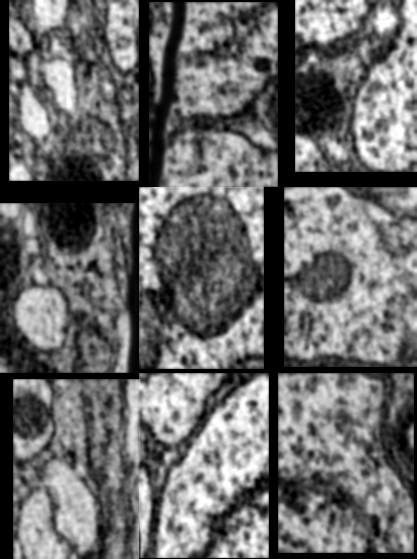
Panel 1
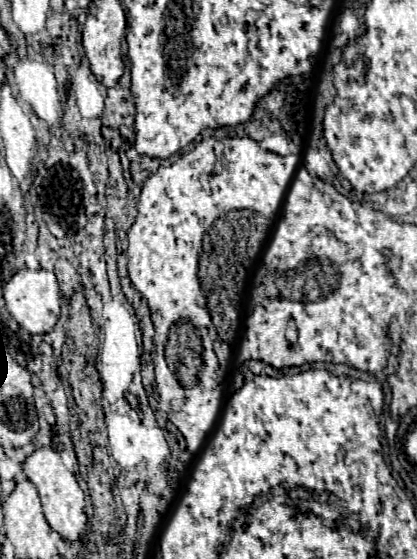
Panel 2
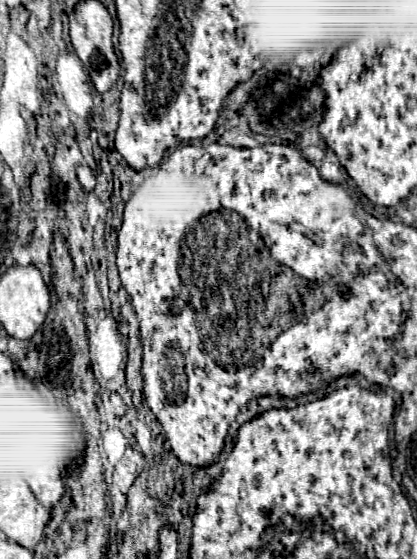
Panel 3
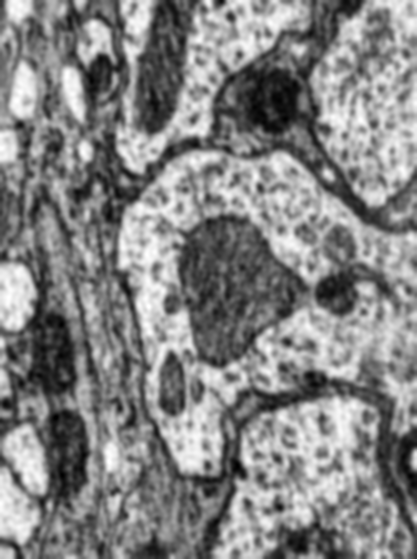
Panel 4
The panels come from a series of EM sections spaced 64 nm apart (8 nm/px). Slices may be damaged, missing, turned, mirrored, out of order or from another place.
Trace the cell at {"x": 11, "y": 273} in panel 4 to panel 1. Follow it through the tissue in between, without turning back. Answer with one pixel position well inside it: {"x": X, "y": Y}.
{"x": 41, "y": 312}

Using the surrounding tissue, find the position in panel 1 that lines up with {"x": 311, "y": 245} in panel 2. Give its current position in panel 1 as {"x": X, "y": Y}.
{"x": 318, "y": 243}

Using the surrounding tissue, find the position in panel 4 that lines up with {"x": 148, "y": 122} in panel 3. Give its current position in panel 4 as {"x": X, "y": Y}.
{"x": 149, "y": 119}

